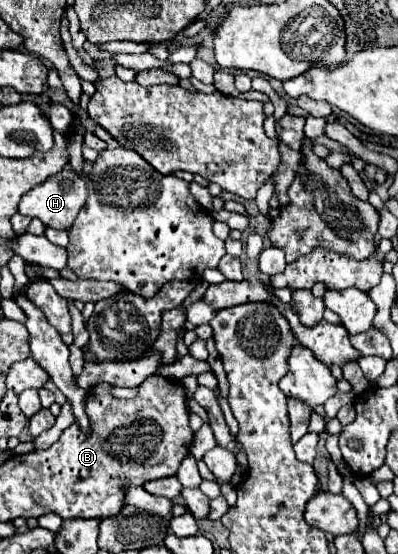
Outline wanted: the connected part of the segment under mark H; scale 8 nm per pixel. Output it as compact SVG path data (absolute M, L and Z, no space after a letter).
M85 160L83 162L83 172L75 172L71 166L65 166L61 172L49 176L43 184L37 188L31 188L21 196L19 202L19 212L29 218L39 218L45 226L57 228L57 230L69 230L71 224L75 222L79 210L85 206L85 200L89 196L89 184L91 184L91 172L93 172L93 162Z

